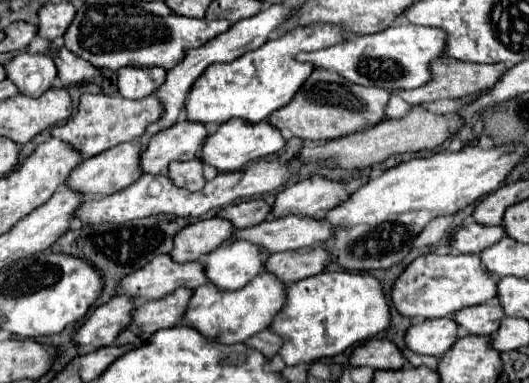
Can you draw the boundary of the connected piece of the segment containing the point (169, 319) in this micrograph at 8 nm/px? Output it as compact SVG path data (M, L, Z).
M181 288L161 300L141 302L133 314L133 322L129 324L129 328L125 328L125 332L121 332L117 344L139 346L145 344L157 330L179 326L191 296L193 290Z

